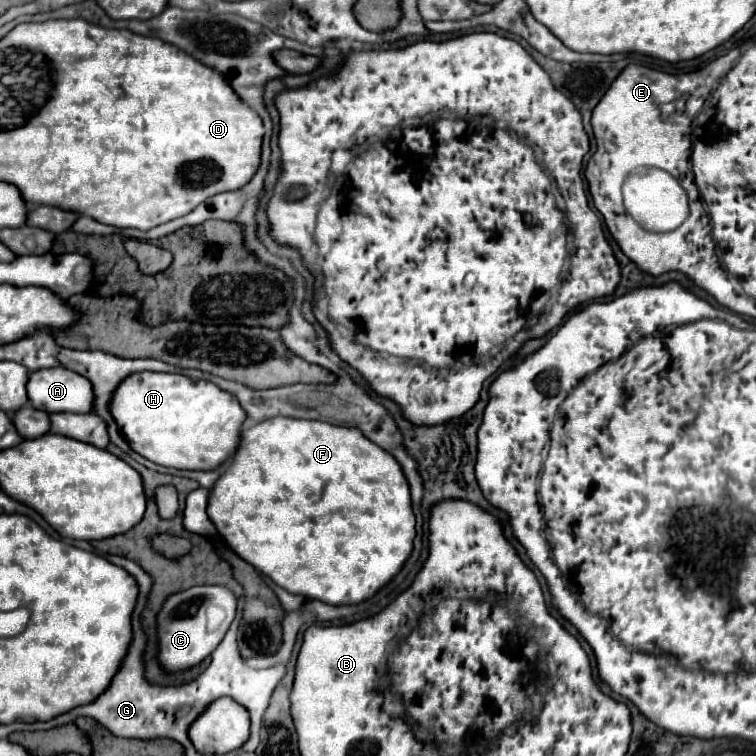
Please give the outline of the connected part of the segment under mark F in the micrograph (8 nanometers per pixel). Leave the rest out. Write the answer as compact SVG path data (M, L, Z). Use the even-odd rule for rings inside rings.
M274 416L270 420L264 420L248 430L242 430L240 444L236 452L232 454L224 474L214 482L210 490L210 504L208 504L208 518L216 524L218 534L226 540L226 544L248 564L252 564L258 572L272 578L278 586L292 594L300 594L312 600L320 600L326 604L354 604L370 598L378 588L382 588L386 582L392 580L392 576L398 574L402 564L412 552L412 540L416 536L414 532L414 514L412 514L412 502L410 502L410 488L406 484L406 478L400 470L400 464L388 454L382 452L374 442L366 440L362 432L356 428L346 426L334 426L328 422L314 422L314 420L298 420L298 418L286 418L286 416Z

